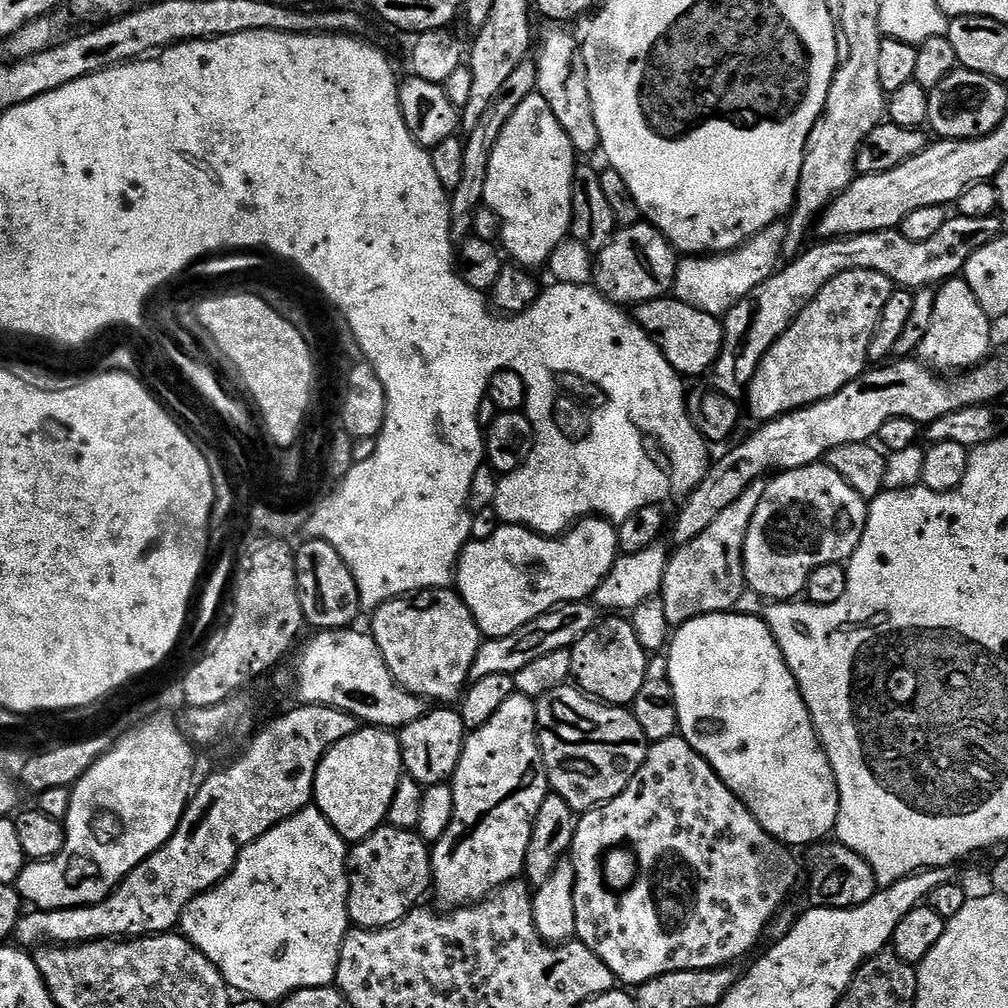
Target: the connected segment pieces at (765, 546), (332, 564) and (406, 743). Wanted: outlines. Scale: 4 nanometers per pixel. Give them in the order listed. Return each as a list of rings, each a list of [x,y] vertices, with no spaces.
[[[824,462],[780,472],[768,482],[746,534],[744,578],[755,595],[792,602],[803,593],[808,575],[818,566],[841,563],[851,553],[852,500],[856,491]]]
[[[305,539],[301,548],[295,549],[296,553],[296,585],[298,598],[302,602],[304,619],[309,625],[313,624],[316,630],[339,630],[353,627],[356,619],[362,616],[358,582],[346,566],[342,554],[330,546],[325,540]]]
[[[436,706],[425,711],[423,716],[399,729],[400,749],[404,772],[421,786],[443,784],[451,781],[458,762],[462,758],[466,729],[459,711],[452,706]]]

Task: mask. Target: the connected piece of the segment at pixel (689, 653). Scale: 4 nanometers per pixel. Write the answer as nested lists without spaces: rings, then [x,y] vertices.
[[[740,610],[706,614],[702,618],[694,618],[690,622],[679,625],[673,631],[666,649],[666,655],[670,666],[670,682],[674,686],[674,702],[678,706],[679,735],[716,771],[718,778],[722,778],[725,786],[755,814],[758,823],[775,840],[789,846],[797,846],[796,844],[815,846],[825,838],[831,837],[836,827],[836,819],[840,809],[840,795],[834,778],[834,770],[830,766],[830,758],[826,754],[826,750],[820,744],[820,735],[816,732],[812,715],[802,698],[798,682],[778,646],[774,634],[766,626],[766,622],[756,616],[745,616]]]

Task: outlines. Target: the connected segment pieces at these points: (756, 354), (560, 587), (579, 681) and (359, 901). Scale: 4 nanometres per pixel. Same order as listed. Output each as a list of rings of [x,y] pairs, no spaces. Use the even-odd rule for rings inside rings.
[[[956,214],[949,218],[942,226],[942,230],[938,230],[938,234],[926,238],[926,242],[910,242],[910,238],[903,236],[897,229],[887,228],[857,236],[824,238],[819,241],[821,244],[816,244],[813,248],[805,247],[799,255],[789,259],[770,278],[766,278],[766,282],[762,282],[753,292],[746,294],[746,298],[742,298],[742,302],[738,302],[731,310],[724,313],[722,317],[724,341],[722,350],[710,370],[711,384],[709,383],[709,385],[715,391],[731,398],[736,398],[739,393],[741,395],[749,381],[752,380],[753,374],[758,370],[762,358],[770,350],[770,346],[774,346],[776,339],[792,325],[794,318],[798,318],[798,314],[802,314],[802,310],[816,297],[818,290],[822,290],[822,286],[826,286],[826,282],[838,278],[838,274],[846,274],[850,270],[874,270],[878,274],[890,278],[893,285],[900,290],[939,286],[946,280],[959,277],[963,273],[970,254],[974,254],[974,250],[982,250],[982,246],[986,246],[986,242],[992,242],[1005,231],[1000,219],[999,215],[986,218],[966,218]]]
[[[595,514],[573,524],[563,534],[547,538],[530,528],[504,524],[490,538],[471,539],[465,544],[456,564],[454,588],[466,602],[470,614],[474,614],[481,637],[502,638],[514,634],[514,630],[526,626],[526,622],[546,614],[558,604],[575,604],[592,598],[620,555],[617,525]]]
[[[620,614],[604,617],[597,619],[596,625],[572,645],[571,679],[581,692],[605,704],[630,706],[634,698],[638,698],[642,682],[646,682],[650,656],[644,651],[642,642],[638,642],[631,619]]]
[[[381,826],[375,828],[365,840],[357,840],[351,845],[348,853],[348,918],[355,927],[358,928],[385,928],[391,924],[397,924],[407,912],[412,911],[421,903],[424,895],[429,895],[432,883],[432,854],[429,841],[423,840],[420,833],[411,828],[393,828],[391,826]]]

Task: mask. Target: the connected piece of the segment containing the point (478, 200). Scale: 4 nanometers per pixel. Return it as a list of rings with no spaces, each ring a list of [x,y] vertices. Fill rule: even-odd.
[[[527,58],[515,67],[510,73],[510,78],[506,78],[506,83],[498,94],[494,94],[494,102],[486,106],[486,114],[478,118],[478,122],[473,128],[467,129],[464,140],[464,165],[462,166],[462,178],[456,188],[451,189],[450,203],[448,209],[452,215],[452,243],[459,246],[472,236],[472,223],[474,222],[474,210],[478,210],[484,204],[484,191],[486,190],[486,178],[490,170],[490,154],[494,154],[494,146],[498,142],[498,134],[510,120],[510,114],[518,110],[518,106],[526,98],[536,92],[538,82],[538,70],[535,59]]]

